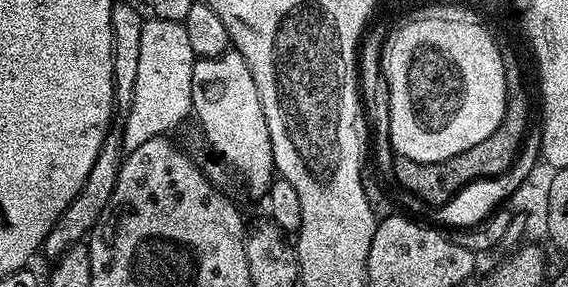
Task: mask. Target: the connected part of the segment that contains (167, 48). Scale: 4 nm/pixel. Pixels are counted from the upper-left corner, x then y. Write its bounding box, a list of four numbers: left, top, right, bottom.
[119,18,195,153]

